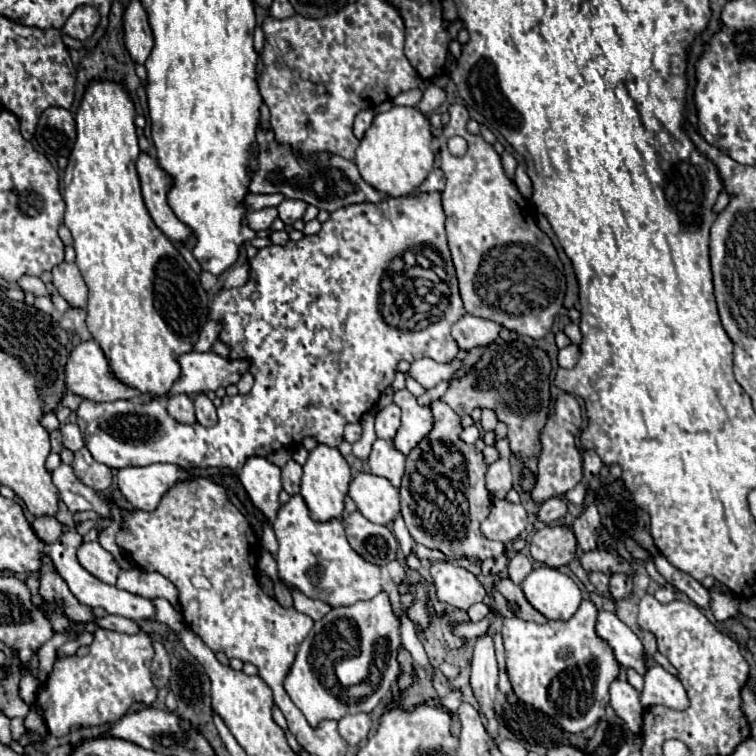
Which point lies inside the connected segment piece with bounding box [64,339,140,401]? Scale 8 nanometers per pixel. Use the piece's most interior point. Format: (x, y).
(86, 374)

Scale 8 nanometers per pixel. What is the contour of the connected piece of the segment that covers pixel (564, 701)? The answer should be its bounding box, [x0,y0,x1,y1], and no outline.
[502,601,620,733]

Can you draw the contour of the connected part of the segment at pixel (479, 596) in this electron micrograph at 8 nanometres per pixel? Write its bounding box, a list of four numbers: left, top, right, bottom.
[430,561,486,611]

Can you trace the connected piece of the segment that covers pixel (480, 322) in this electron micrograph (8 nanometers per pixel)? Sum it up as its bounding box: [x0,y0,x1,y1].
[452,315,502,351]

